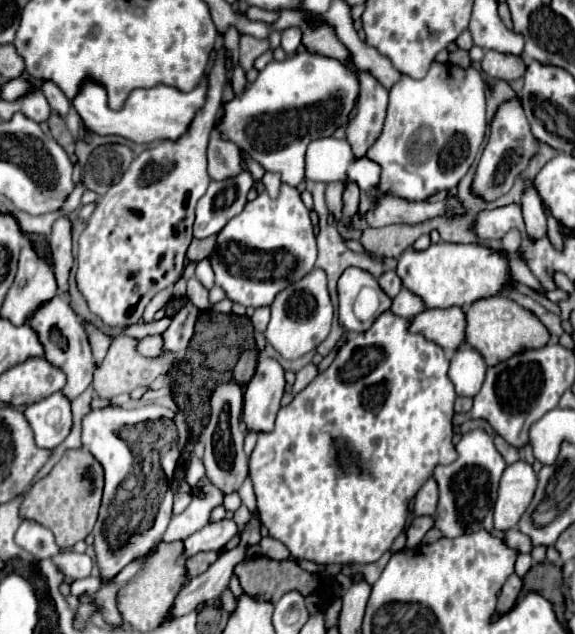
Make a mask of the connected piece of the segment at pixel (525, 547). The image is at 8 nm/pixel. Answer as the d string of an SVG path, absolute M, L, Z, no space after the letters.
M509 529L505 535L503 535L503 543L509 547L509 549L515 549L517 553L531 553L533 545L531 545L531 539L523 533L519 533L517 529Z

